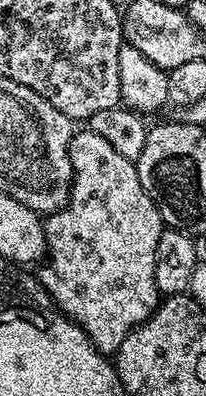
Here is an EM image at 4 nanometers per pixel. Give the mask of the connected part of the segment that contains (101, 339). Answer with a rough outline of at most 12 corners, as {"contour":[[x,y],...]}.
{"contour":[[69,142],[39,278],[109,357],[159,306],[136,162]]}

